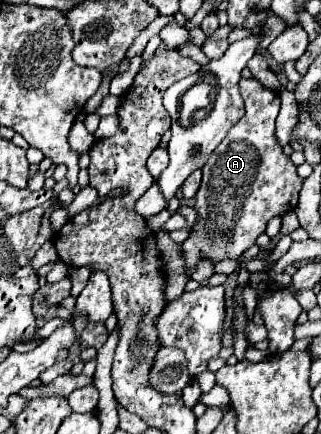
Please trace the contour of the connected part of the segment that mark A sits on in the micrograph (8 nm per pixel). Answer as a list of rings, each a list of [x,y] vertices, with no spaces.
[[[243,78],[239,90],[245,114],[203,166],[201,188],[195,196],[199,220],[191,228],[189,240],[181,246],[189,272],[195,270],[195,264],[201,258],[213,262],[239,260],[241,254],[255,244],[255,238],[265,232],[265,226],[273,216],[287,214],[297,206],[303,180],[297,176],[293,162],[283,154],[275,138],[275,118],[281,104],[279,94],[263,88],[255,78]]]

